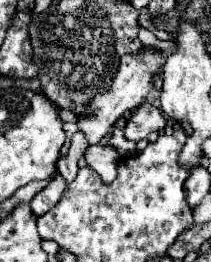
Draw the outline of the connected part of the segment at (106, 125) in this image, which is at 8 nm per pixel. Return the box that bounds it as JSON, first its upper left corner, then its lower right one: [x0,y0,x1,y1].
[78,52,164,146]

